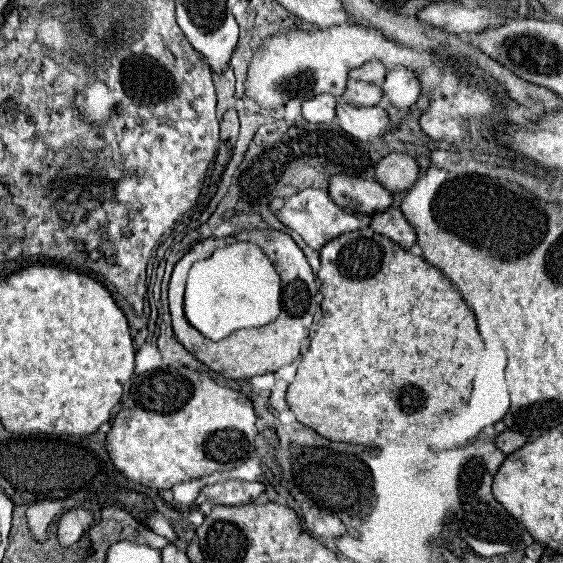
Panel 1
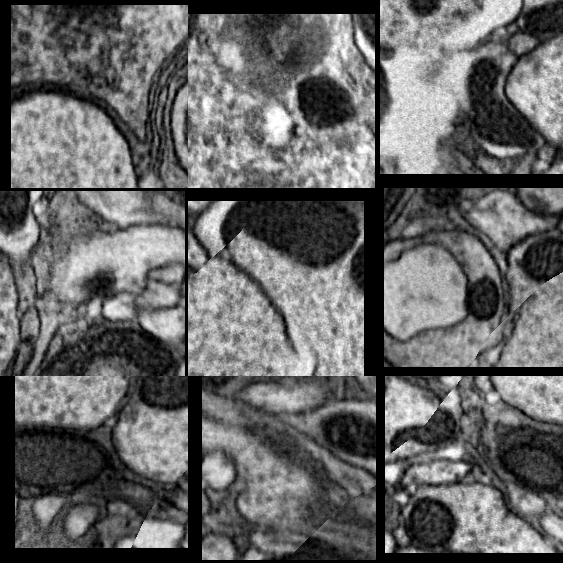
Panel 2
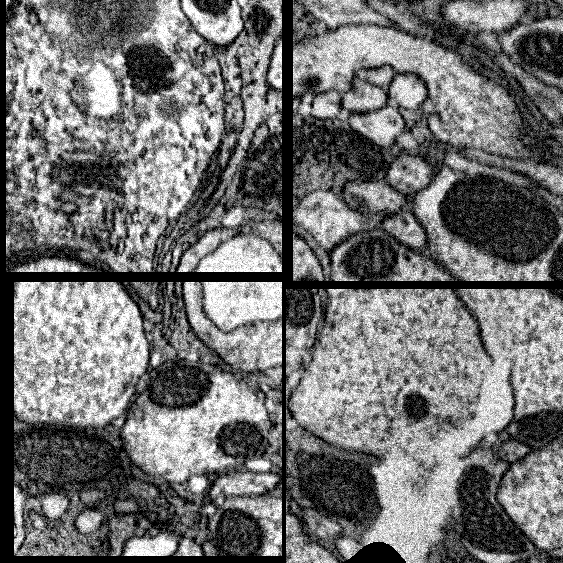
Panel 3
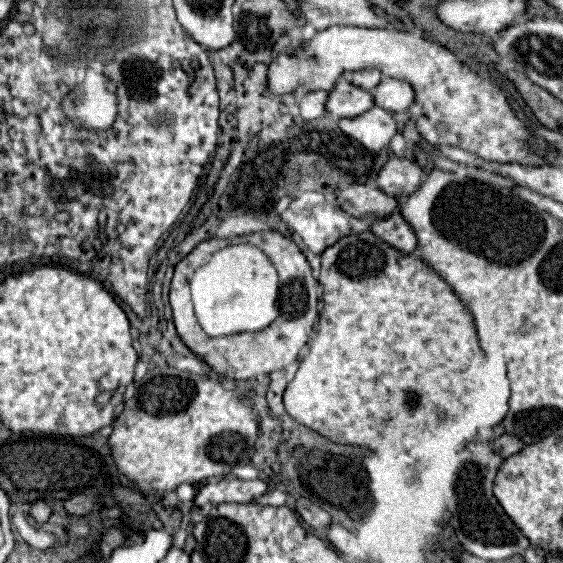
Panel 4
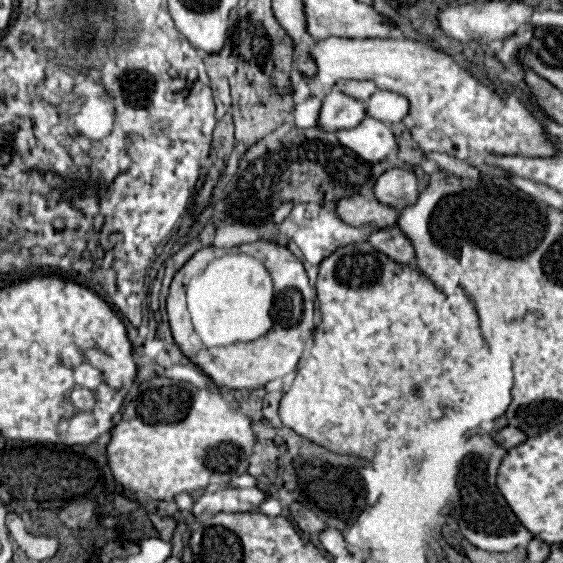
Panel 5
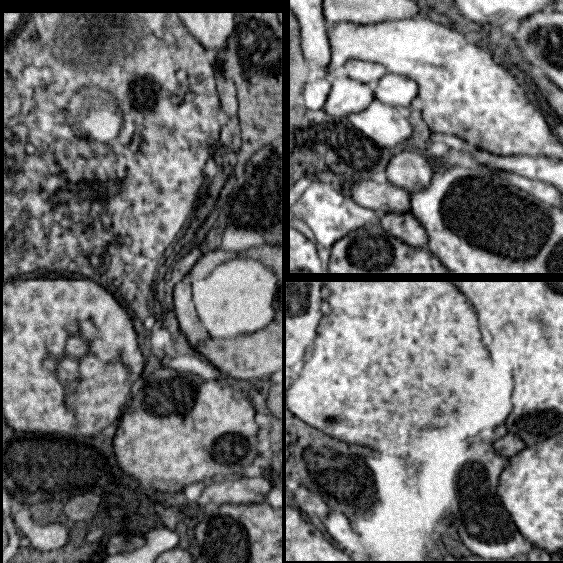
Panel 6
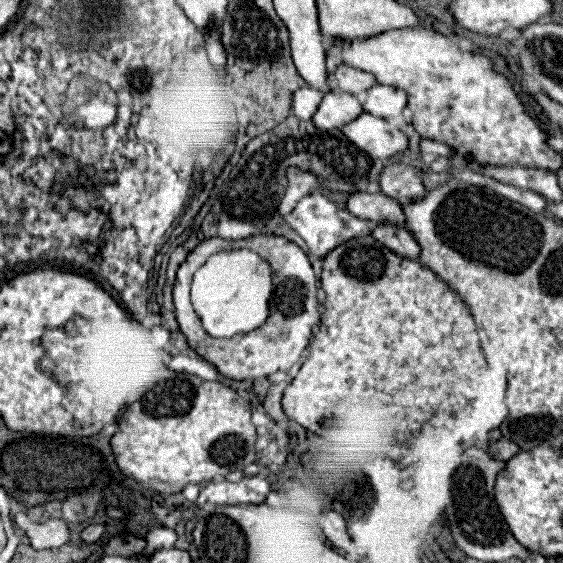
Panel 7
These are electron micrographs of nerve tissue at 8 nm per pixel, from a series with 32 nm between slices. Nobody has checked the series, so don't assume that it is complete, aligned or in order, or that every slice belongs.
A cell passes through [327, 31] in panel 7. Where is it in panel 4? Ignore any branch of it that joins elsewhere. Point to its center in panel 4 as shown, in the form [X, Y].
[327, 3]

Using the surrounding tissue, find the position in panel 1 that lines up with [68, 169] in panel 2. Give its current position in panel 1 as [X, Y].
[66, 343]

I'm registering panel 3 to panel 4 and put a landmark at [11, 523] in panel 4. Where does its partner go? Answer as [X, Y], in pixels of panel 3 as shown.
[24, 515]

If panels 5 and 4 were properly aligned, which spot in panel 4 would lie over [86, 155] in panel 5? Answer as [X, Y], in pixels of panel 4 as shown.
[89, 146]

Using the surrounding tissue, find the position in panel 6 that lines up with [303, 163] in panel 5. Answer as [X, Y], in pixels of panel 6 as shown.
[314, 145]

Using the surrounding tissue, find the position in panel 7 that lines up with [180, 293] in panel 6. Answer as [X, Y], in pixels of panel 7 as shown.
[178, 293]

